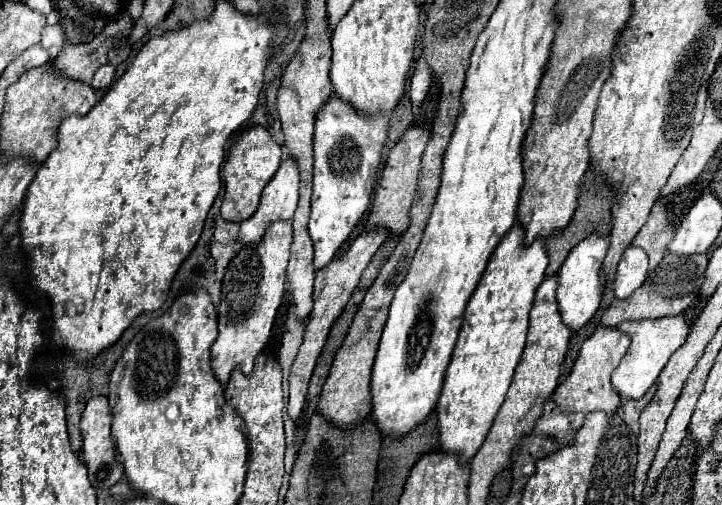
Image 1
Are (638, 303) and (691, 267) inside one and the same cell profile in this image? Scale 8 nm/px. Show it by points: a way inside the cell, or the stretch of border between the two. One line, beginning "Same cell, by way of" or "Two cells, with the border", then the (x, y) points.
Same cell, by way of (653, 287)

